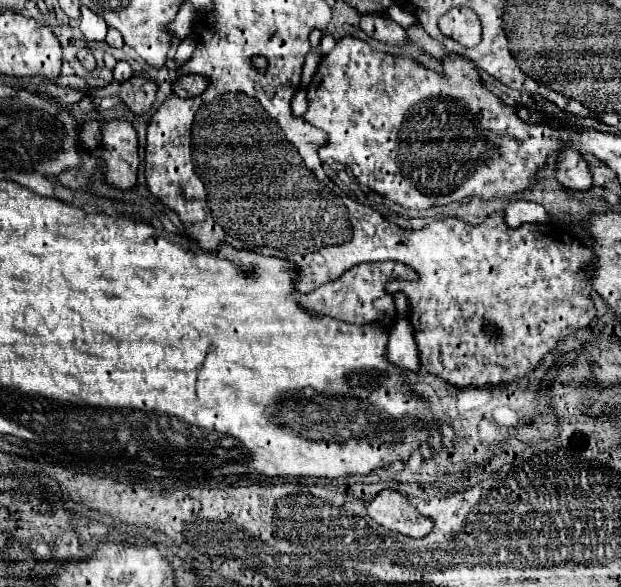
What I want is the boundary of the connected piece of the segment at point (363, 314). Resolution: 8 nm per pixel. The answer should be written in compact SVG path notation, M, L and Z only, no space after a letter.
M371 262L371 264L357 264L351 270L347 270L337 282L323 284L317 290L309 294L299 294L299 302L303 308L325 314L337 320L353 322L353 324L365 324L365 322L381 322L383 326L391 326L395 318L395 306L393 296L385 292L385 284L394 279L418 281L418 275L413 270L400 262Z

